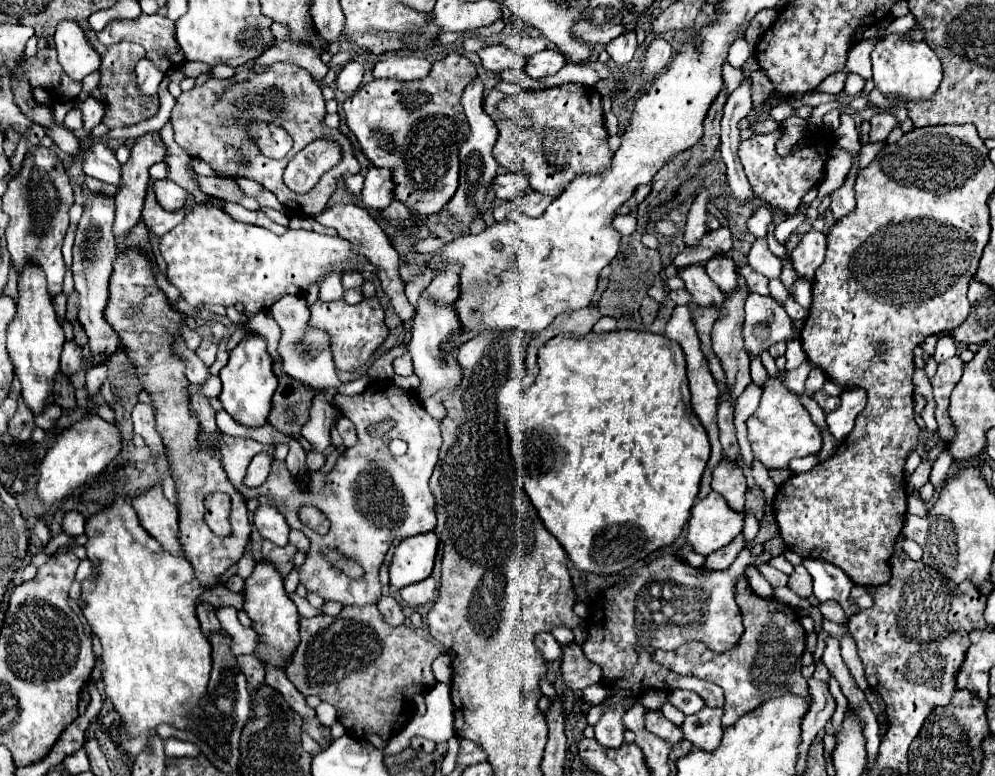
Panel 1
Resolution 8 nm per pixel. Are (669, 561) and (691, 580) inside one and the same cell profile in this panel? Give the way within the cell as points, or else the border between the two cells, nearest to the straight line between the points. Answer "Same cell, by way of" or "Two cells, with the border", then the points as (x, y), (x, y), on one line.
Same cell, by way of (690, 580)

